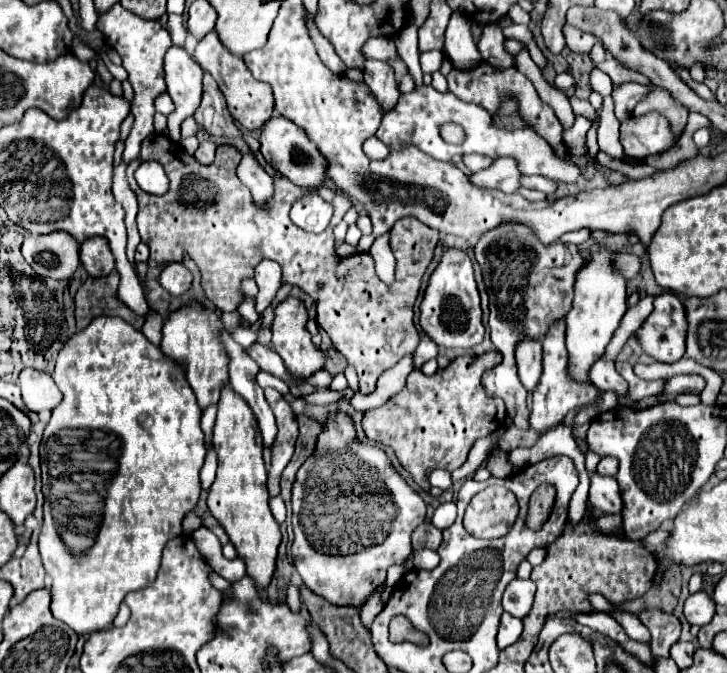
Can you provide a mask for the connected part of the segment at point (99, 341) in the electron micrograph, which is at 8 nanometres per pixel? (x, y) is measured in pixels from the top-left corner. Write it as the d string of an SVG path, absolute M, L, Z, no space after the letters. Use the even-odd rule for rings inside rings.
M98 316L84 330L76 332L62 346L52 378L64 394L64 400L52 410L52 418L44 430L46 440L42 438L46 444L46 466L42 466L44 532L40 532L40 556L46 574L52 578L52 614L86 636L112 624L128 592L142 590L154 582L166 542L182 534L182 520L198 502L198 474L204 464L206 446L204 432L200 430L198 402L186 382L186 374L140 330L122 318ZM56 498L68 498L72 502L70 508L62 510L62 516L66 516L62 518L66 520L62 532L58 532L54 516Z

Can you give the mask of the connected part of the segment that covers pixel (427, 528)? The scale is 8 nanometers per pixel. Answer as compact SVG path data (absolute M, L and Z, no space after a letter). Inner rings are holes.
M424 522L412 534L412 546L418 550L420 548L436 550L440 546L440 540L442 540L442 530L438 530L432 522Z

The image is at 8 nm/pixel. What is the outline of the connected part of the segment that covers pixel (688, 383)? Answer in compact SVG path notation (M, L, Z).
M674 376L666 382L660 402L674 400L678 394L700 394L704 390L704 386L706 386L706 382L702 376Z

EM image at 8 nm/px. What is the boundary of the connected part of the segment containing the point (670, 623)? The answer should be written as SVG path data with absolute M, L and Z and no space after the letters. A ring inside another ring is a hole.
M642 610L638 617L651 634L652 654L668 656L670 646L680 638L680 620L662 610Z

